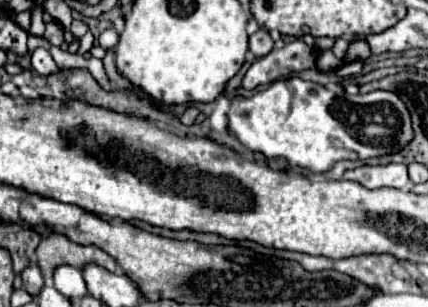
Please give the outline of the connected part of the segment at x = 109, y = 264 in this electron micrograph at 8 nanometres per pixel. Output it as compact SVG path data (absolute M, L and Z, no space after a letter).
M62 233L44 235L40 245L36 247L36 259L38 259L38 265L44 273L44 277L52 277L54 267L58 267L62 263L74 265L78 269L90 261L94 261L106 269L118 267L116 261L110 255L106 255L100 247L74 243L74 241L66 239L66 235L62 235Z

